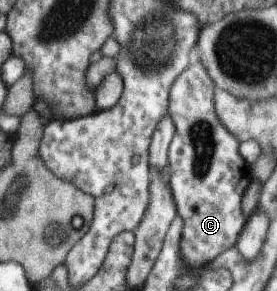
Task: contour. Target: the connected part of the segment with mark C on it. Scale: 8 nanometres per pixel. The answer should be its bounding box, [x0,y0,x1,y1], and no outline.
[168,61,252,269]

